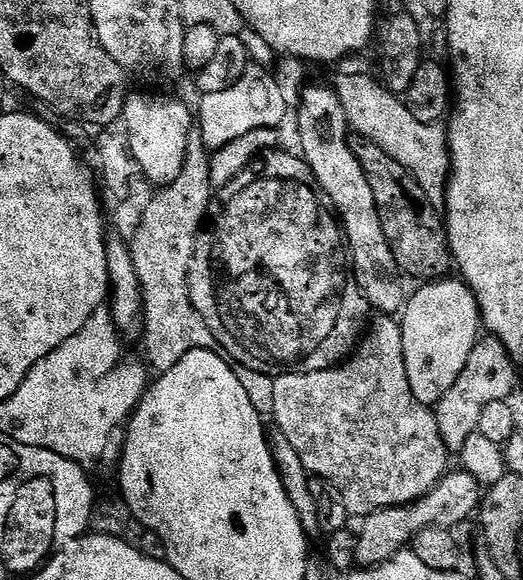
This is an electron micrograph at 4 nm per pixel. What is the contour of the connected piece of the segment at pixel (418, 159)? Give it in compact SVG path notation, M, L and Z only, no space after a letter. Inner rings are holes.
M362 73L340 74L334 81L332 87L342 102L343 109L346 110L348 127L353 133L364 135L372 139L374 143L386 150L391 158L400 162L402 166L415 178L418 186L429 196L432 204L440 206L448 199L448 176L452 172L452 159L448 153L448 130L443 123L427 124L418 122L418 118L406 114L406 105L403 99L394 98L375 75L363 76Z

